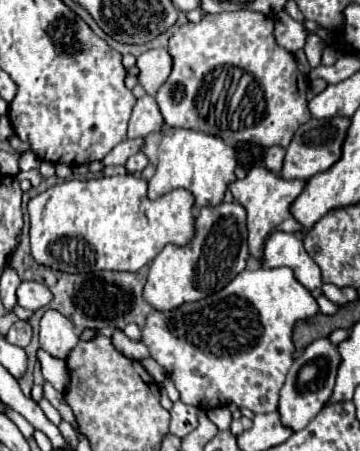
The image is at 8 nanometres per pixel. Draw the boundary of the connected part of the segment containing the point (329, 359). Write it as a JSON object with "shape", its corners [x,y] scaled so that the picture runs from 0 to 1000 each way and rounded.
{"shape":[[[881,749],[847,772],[847,780],[814,803],[797,843],[781,860],[775,914],[781,914],[781,936],[792,945],[808,945],[814,953],[836,953],[881,922],[881,914],[908,896],[925,869],[942,807],[947,807],[947,789],[936,785],[936,763],[919,763],[914,749]]]}

